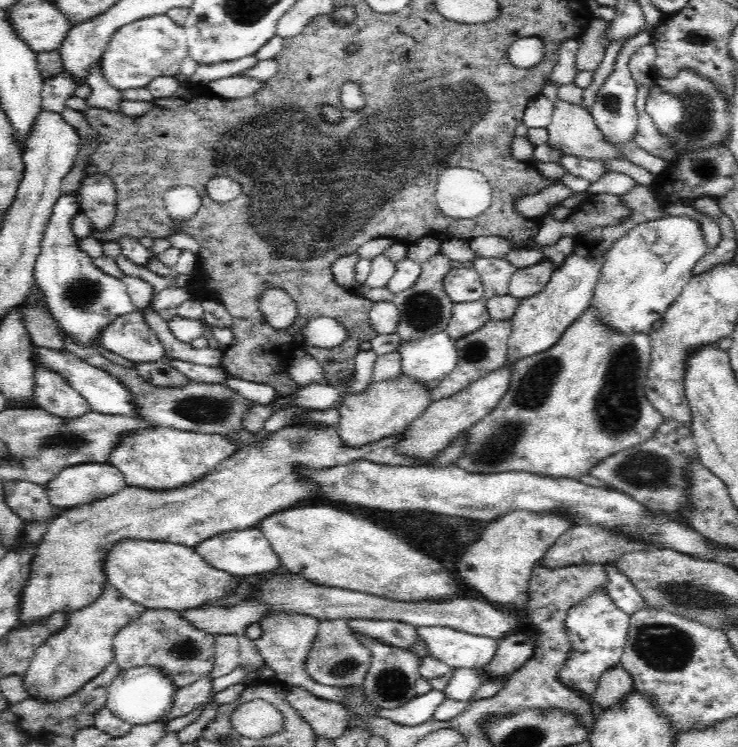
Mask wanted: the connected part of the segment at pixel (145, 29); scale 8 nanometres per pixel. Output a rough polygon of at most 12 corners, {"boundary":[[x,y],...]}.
{"boundary":[[167,14],[121,26],[101,55],[118,91],[180,74],[187,34]]}

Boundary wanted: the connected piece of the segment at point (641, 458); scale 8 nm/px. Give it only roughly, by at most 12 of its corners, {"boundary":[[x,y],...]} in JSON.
{"boundary":[[665,420],[652,438],[591,475],[655,514],[692,510],[699,452],[691,427]]}

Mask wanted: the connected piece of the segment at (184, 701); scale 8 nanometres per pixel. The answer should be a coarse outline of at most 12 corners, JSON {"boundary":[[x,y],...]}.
{"boundary":[[210,675],[177,689],[163,720],[190,714],[213,701]]}

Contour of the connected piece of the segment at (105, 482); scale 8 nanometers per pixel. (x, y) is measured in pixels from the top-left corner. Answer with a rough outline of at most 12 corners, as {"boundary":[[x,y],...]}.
{"boundary":[[111,463],[68,466],[45,484],[57,511],[94,504],[127,485]]}

